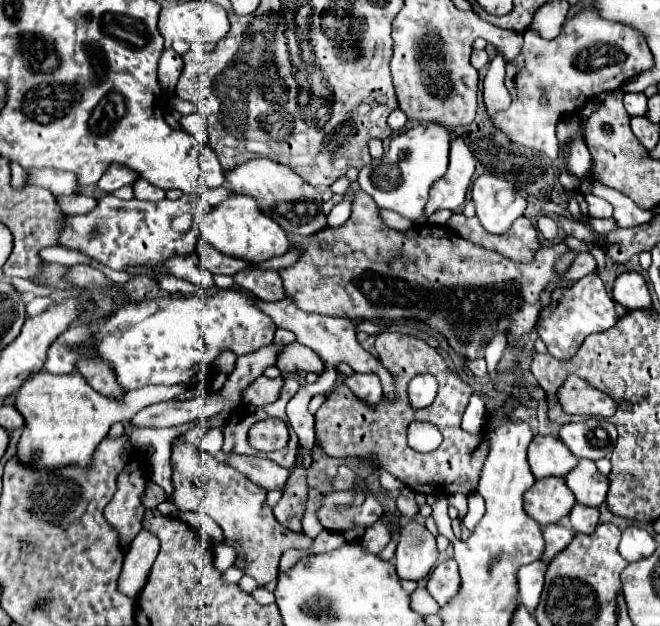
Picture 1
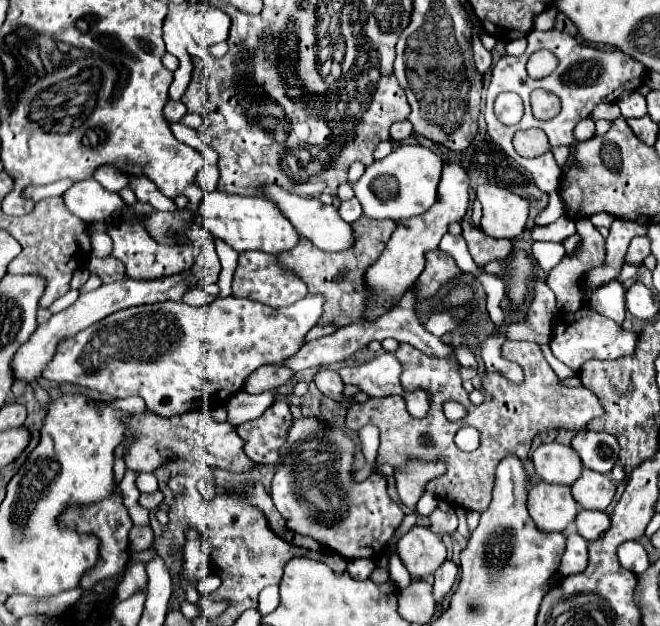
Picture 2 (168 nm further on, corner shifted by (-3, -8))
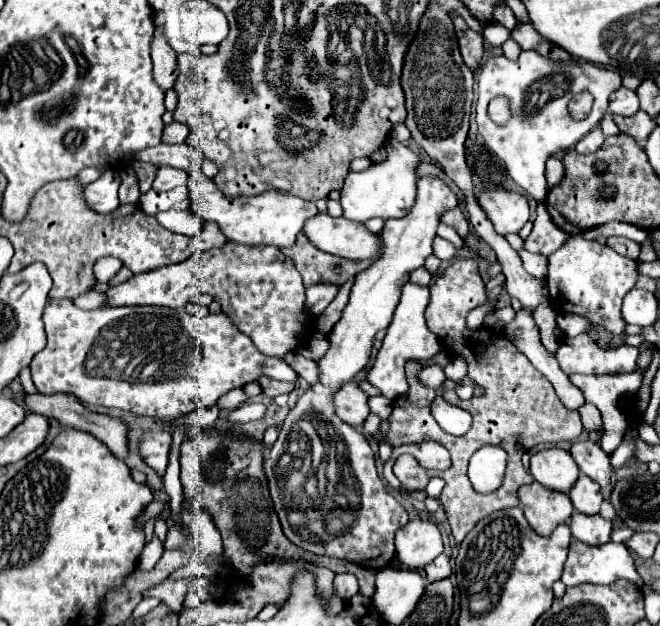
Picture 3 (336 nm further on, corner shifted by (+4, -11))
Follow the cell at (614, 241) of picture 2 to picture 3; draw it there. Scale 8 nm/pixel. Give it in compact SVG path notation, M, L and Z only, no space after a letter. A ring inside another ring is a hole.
M573 235L555 253L549 255L547 287L551 303L563 313L579 313L589 321L603 325L607 331L613 333L611 347L619 347L623 343L621 335L625 327L625 321L621 319L621 301L637 281L635 267L637 261L621 257L609 245L587 241L583 235ZM629 279L633 279L633 283L629 283Z

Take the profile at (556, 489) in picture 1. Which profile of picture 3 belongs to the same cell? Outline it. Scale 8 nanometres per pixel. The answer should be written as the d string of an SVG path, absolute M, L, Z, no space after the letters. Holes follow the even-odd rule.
M533 481L519 489L519 507L523 509L529 525L541 537L549 537L553 529L561 523L567 523L573 505L565 493L543 487Z

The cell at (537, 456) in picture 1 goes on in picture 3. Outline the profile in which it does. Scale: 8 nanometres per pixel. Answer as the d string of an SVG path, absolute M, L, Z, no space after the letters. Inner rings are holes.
M551 447L531 455L531 475L537 483L549 489L569 493L569 489L579 477L579 467L577 463L573 463L569 451Z

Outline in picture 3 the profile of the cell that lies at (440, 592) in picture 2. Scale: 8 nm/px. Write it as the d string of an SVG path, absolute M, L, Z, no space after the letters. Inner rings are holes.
M441 553L435 561L431 561L427 567L425 567L425 573L427 573L427 581L429 583L435 583L439 579L447 579L451 575L451 563L449 563L449 557L445 553Z

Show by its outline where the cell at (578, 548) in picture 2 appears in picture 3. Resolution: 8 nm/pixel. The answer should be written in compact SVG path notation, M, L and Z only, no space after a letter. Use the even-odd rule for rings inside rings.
M575 539L571 541L569 557L565 561L565 569L563 569L563 575L561 575L561 581L567 587L575 587L575 585L581 585L581 583L607 585L607 583L613 583L615 579L627 579L627 581L635 583L637 587L643 587L643 579L639 577L639 573L635 569L635 561L633 561L629 549L623 543L609 541L605 545L591 547L591 545L585 545L581 541L575 541Z

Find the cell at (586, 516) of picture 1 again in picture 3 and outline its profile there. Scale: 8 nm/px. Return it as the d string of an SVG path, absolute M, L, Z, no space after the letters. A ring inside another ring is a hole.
M573 513L569 527L571 535L587 545L601 545L607 543L611 537L611 521L603 519L601 515Z

